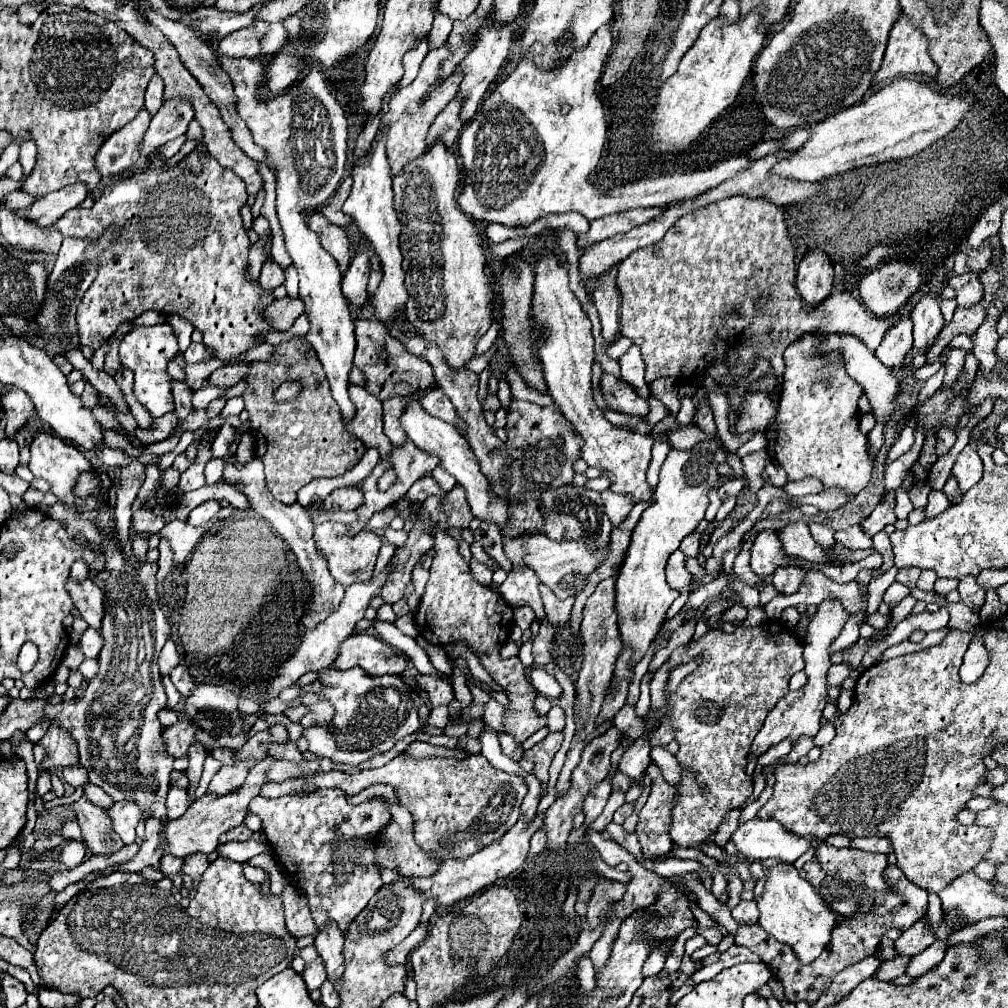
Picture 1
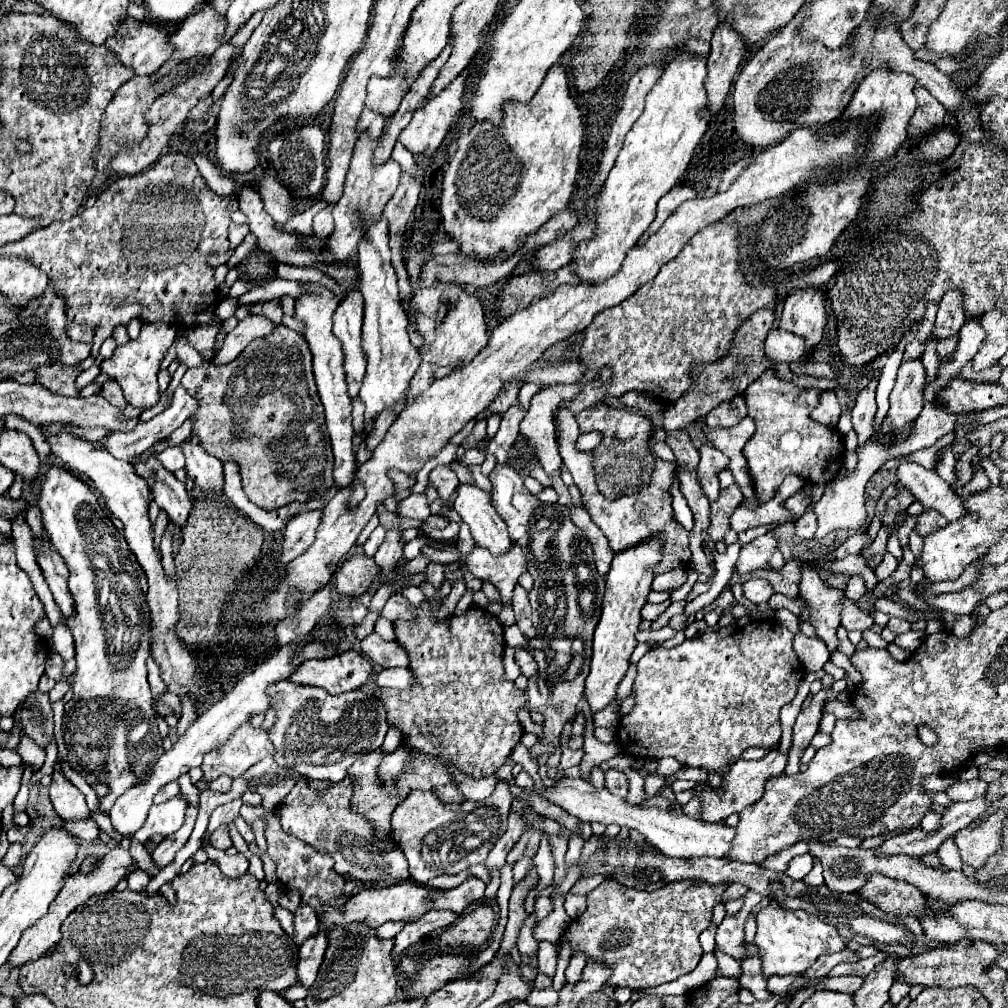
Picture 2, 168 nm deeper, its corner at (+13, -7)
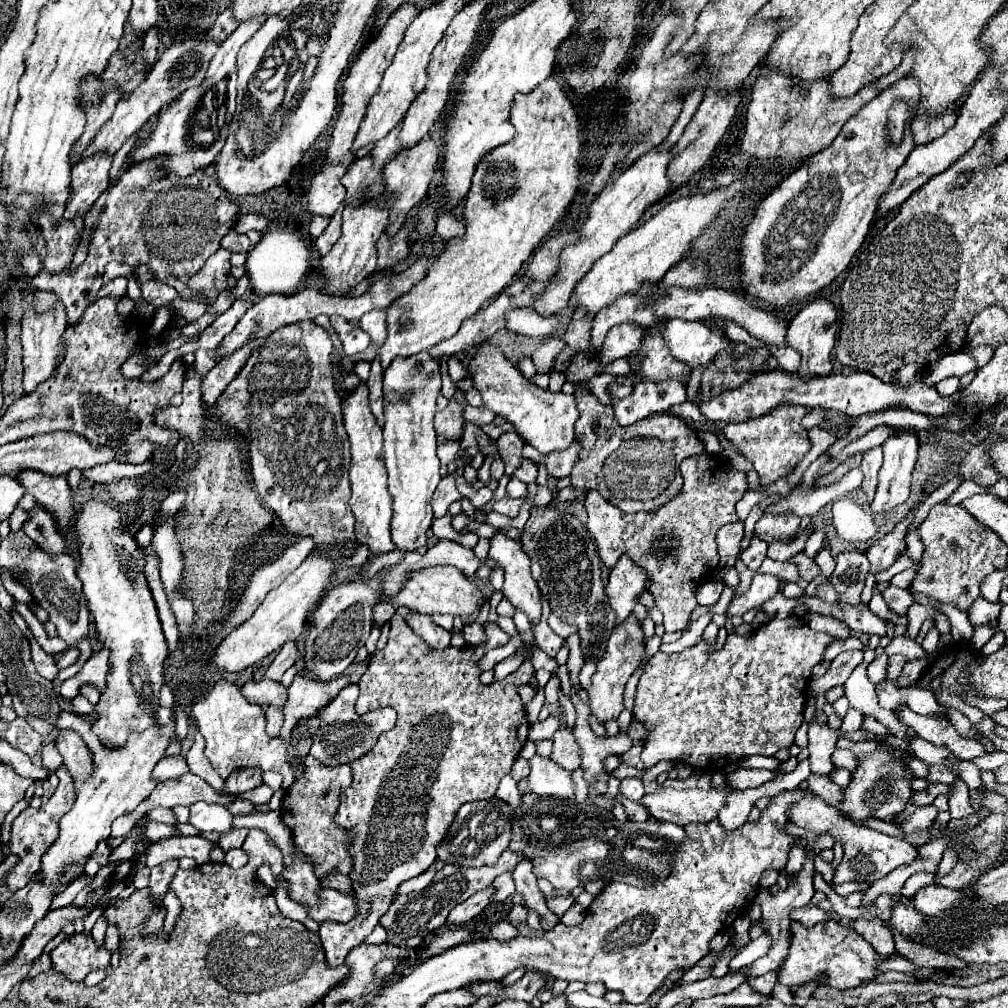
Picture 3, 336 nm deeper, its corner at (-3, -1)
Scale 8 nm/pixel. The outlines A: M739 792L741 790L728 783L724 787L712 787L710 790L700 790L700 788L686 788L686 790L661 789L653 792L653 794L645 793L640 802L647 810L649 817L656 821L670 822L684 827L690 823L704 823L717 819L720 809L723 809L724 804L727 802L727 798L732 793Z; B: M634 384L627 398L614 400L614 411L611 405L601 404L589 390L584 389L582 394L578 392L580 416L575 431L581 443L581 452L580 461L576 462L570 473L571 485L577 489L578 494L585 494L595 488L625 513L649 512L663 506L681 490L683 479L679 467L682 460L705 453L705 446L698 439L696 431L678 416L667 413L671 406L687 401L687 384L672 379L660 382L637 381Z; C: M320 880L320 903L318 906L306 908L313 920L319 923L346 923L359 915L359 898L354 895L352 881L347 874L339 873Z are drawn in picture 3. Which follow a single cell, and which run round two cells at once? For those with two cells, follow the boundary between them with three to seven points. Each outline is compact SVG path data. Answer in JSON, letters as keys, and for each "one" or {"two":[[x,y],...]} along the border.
{"A":"one","B":{"two":[[613,411],[614,417],[623,425],[628,425],[656,412],[666,413]]},"C":{"two":[[321,889],[327,887],[353,894]]}}

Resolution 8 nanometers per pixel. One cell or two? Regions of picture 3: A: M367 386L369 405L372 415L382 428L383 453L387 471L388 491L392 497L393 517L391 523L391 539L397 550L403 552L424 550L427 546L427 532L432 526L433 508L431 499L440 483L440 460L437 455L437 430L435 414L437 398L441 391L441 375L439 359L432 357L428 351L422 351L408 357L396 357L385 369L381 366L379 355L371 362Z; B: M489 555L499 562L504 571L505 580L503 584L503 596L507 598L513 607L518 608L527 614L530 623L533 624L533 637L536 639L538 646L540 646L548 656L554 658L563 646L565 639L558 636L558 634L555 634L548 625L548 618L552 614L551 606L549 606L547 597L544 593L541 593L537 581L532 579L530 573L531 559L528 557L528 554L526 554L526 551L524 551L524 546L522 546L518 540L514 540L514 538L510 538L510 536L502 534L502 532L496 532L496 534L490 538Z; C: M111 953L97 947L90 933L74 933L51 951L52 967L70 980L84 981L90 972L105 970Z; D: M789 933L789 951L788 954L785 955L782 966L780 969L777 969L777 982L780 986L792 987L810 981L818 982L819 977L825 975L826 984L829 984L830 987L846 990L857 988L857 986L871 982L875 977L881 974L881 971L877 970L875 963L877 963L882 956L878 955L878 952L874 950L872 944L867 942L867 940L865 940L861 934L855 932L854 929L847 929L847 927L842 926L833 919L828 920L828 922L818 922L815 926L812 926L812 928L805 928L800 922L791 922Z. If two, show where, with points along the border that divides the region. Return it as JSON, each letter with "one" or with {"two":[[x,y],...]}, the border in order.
{"A":{"two":[[384,369],[382,372],[383,421],[381,426]]},"B":{"two":[[541,593],[539,595],[540,615],[533,625]]},"C":"one","D":"one"}

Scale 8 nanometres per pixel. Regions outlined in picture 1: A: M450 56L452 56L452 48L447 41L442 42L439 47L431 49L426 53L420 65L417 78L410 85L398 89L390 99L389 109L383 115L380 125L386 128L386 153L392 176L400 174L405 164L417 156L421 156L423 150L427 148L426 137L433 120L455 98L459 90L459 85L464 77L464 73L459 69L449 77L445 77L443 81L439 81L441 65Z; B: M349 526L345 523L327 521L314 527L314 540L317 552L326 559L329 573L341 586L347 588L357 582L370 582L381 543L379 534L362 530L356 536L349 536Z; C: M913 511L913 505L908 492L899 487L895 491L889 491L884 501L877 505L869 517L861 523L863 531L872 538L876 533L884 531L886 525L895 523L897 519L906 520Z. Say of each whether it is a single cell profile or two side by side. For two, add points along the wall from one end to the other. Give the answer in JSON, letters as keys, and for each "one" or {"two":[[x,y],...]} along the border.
{"A":"one","B":"one","C":{"two":[[894,491],[895,499],[892,510],[898,518]]}}

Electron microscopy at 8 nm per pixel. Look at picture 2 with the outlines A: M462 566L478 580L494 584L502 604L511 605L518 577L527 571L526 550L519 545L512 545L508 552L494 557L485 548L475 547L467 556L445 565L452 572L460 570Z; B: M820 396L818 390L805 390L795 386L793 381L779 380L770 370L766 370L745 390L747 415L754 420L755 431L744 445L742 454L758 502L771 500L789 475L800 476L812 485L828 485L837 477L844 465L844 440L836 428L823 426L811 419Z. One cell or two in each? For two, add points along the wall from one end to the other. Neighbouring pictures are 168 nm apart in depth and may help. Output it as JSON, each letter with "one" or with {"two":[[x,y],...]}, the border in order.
{"A":"one","B":"one"}

